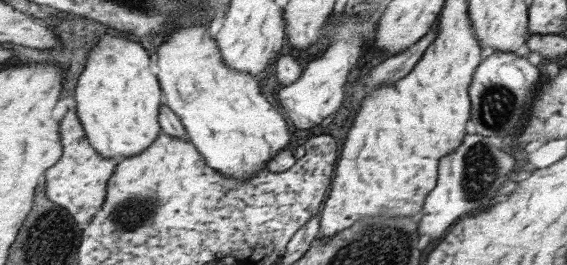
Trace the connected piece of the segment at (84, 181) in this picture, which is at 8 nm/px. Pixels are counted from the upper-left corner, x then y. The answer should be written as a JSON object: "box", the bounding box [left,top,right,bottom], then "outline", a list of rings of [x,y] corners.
{"box":[45,107,118,225],"outline":[[[76,107],[62,118],[61,125],[64,139],[64,155],[60,161],[48,171],[45,180],[48,187],[48,197],[57,205],[68,208],[78,223],[88,225],[95,218],[96,213],[102,209],[102,203],[107,201],[108,183],[115,174],[118,159],[104,159],[99,151],[90,143],[87,132]]]}

